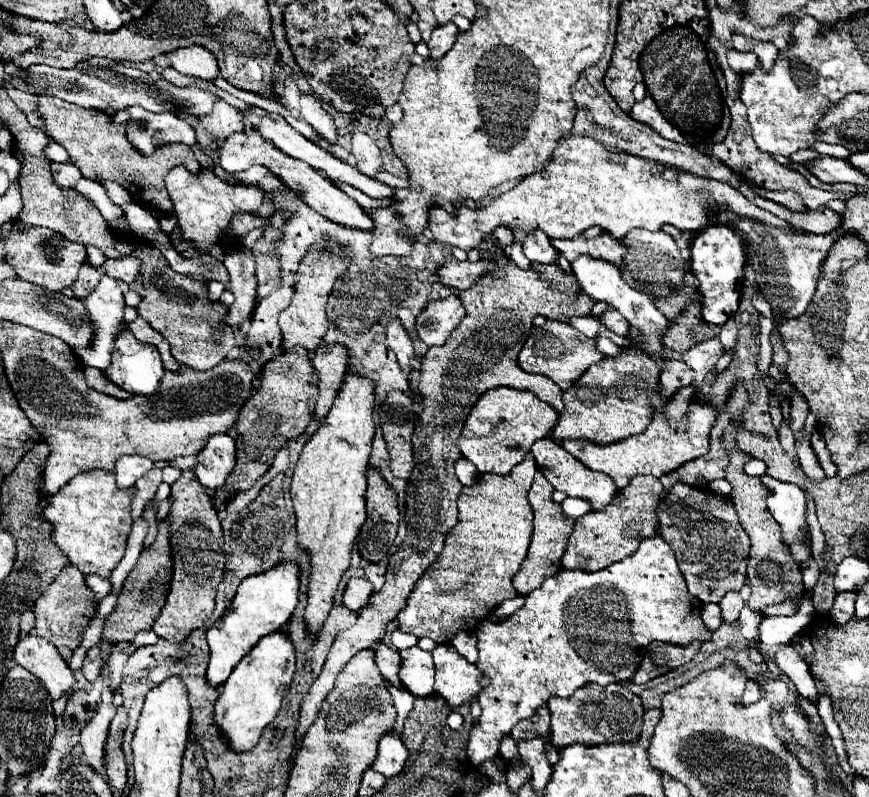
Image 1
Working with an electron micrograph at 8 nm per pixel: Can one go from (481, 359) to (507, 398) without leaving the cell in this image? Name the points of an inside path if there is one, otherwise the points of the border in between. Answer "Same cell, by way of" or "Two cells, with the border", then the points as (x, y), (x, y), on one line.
Two cells, with the border (470, 413), (479, 397), (485, 391), (502, 386), (532, 391), (537, 397), (541, 398), (541, 401), (547, 403)

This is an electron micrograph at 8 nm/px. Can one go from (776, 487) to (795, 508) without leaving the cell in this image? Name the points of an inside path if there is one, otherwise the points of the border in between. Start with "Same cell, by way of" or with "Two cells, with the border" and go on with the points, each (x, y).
Same cell, by way of (783, 498)

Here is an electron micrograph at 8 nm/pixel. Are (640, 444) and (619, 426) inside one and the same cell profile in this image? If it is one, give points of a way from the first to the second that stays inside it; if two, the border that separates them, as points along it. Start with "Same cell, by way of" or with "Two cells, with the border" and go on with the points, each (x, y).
Two cells, with the border (599, 445), (618, 443), (623, 439), (627, 439), (627, 437), (641, 434), (647, 429), (653, 419)

